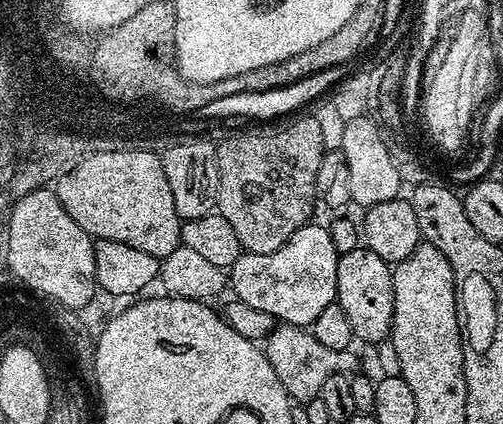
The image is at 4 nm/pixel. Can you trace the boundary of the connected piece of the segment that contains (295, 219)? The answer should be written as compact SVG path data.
M308 112L253 123L250 129L241 129L230 137L225 137L217 145L217 162L219 163L219 191L217 192L216 212L231 223L235 236L239 238L242 250L246 253L267 255L279 251L299 227L310 224L313 204L319 198L316 189L316 175L326 152L319 123Z

